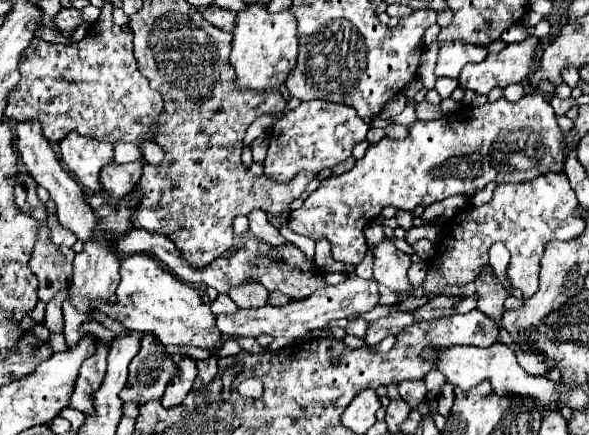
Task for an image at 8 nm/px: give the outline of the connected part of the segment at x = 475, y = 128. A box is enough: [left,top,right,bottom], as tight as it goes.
[290,92,566,264]

